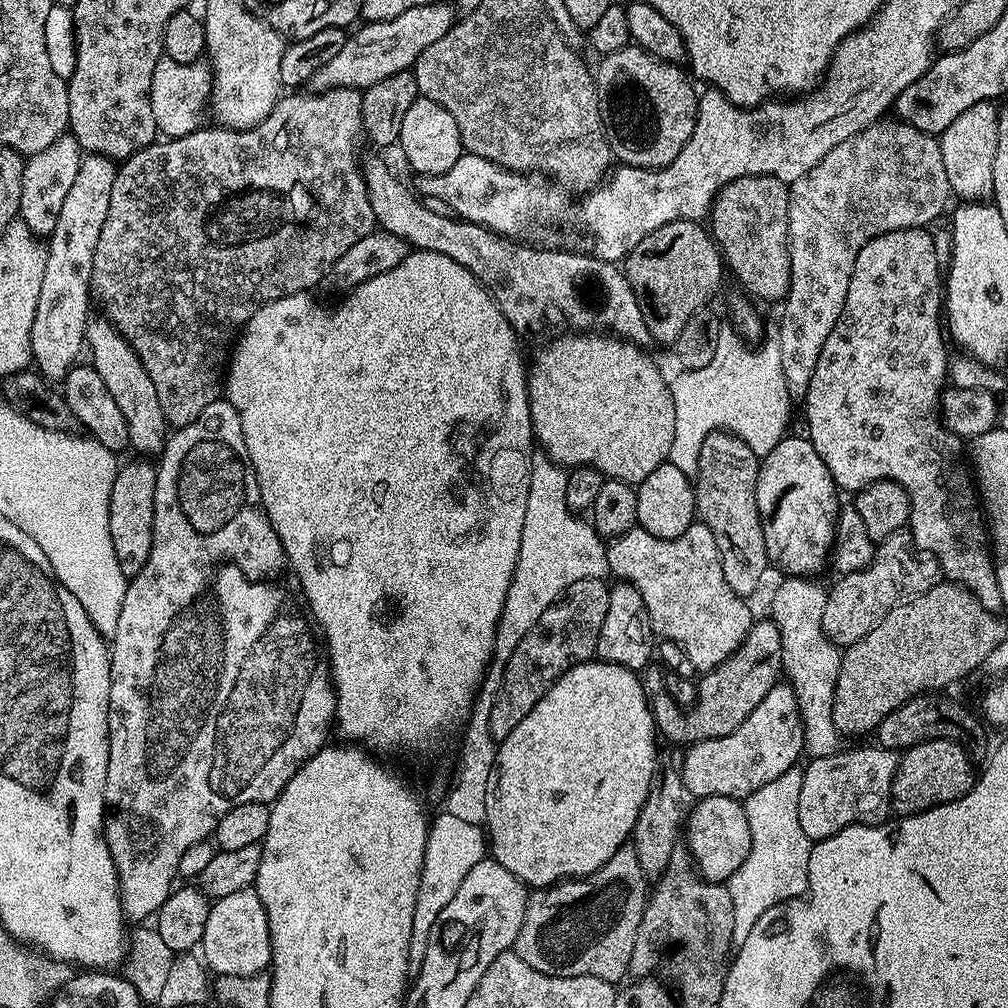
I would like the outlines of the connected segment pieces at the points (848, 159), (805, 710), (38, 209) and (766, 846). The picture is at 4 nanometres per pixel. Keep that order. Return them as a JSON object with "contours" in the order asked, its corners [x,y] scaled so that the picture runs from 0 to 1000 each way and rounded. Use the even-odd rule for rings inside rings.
{"contours":[[[[874,118],[872,121],[863,124],[862,127],[857,127],[851,133],[839,137],[839,141],[835,141],[835,145],[827,145],[827,149],[823,149],[823,153],[819,153],[819,157],[815,157],[815,161],[812,161],[812,165],[808,165],[808,169],[804,169],[796,177],[785,180],[782,188],[784,284],[776,299],[778,314],[774,317],[772,340],[774,342],[774,350],[776,351],[776,371],[780,371],[782,392],[790,399],[797,398],[798,393],[802,389],[804,375],[808,375],[808,363],[812,363],[812,351],[815,351],[815,343],[819,339],[819,335],[823,335],[823,327],[827,327],[827,323],[839,304],[839,288],[843,284],[843,276],[847,272],[847,260],[851,256],[855,244],[859,244],[859,240],[863,240],[880,230],[895,228],[896,226],[916,226],[924,223],[924,218],[929,218],[936,212],[937,205],[939,204],[940,198],[942,199],[944,194],[944,186],[938,177],[938,165],[935,165],[935,149],[933,148],[932,138],[928,135],[921,135],[915,129],[909,129],[907,125],[898,123],[892,118],[881,118]]],[[[782,571],[778,576],[775,574],[767,585],[768,597],[764,610],[764,614],[772,621],[772,629],[776,629],[776,667],[790,689],[798,721],[798,746],[806,752],[824,750],[831,742],[831,727],[825,715],[825,693],[835,650],[834,644],[823,638],[815,625],[815,605],[819,605],[821,589],[818,580],[809,579],[810,577],[809,574],[796,571]]],[[[69,133],[60,135],[46,149],[25,158],[19,217],[37,236],[48,236],[54,228],[62,200],[72,184],[80,158],[79,142]]],[[[797,761],[785,762],[780,768],[768,772],[768,776],[752,780],[752,784],[737,795],[740,815],[744,815],[744,847],[740,847],[740,855],[736,855],[720,874],[724,895],[728,895],[727,938],[740,935],[744,923],[748,923],[748,915],[752,915],[764,899],[789,893],[801,886],[808,835],[800,823],[796,823],[796,815],[792,815],[792,788],[796,784],[797,771]]]]}

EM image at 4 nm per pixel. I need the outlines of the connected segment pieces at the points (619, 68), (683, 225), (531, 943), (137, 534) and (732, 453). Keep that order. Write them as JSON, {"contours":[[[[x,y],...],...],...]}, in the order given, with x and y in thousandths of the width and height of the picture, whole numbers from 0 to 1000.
{"contours":[[[[630,46],[613,50],[594,62],[589,78],[608,156],[624,167],[660,167],[669,161],[690,124],[692,91],[687,88],[684,72]]],[[[670,218],[661,224],[653,224],[649,232],[641,232],[618,259],[617,269],[629,288],[629,296],[648,338],[652,342],[667,343],[677,331],[682,317],[697,307],[701,298],[713,288],[720,273],[720,263],[705,229],[697,221]]],[[[627,839],[614,841],[601,859],[589,863],[584,869],[564,871],[543,881],[531,882],[522,895],[522,907],[514,923],[510,938],[512,948],[530,958],[530,962],[538,962],[538,966],[588,968],[610,977],[624,967],[625,946],[629,946],[629,931],[633,931],[633,919],[643,896],[644,884],[644,870],[640,869],[637,855],[633,855],[633,847]]],[[[131,454],[128,460],[120,459],[115,465],[113,486],[109,486],[109,538],[117,550],[117,562],[124,573],[130,573],[145,562],[153,534],[153,486],[156,461],[147,454]]],[[[715,427],[705,429],[696,438],[696,446],[692,450],[692,466],[688,473],[690,490],[690,507],[693,515],[708,530],[708,534],[714,543],[716,554],[716,565],[720,569],[720,577],[728,589],[741,593],[752,583],[752,577],[763,566],[764,557],[760,550],[760,534],[756,530],[756,518],[752,510],[752,498],[750,497],[750,479],[754,469],[755,453],[744,446],[744,442],[735,433],[727,429]]]]}

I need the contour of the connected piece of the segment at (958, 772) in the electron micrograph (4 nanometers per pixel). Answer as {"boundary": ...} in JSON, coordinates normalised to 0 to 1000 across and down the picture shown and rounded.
{"boundary":[[[928,732],[909,738],[901,747],[893,750],[893,758],[885,777],[886,807],[893,810],[906,810],[923,804],[932,798],[946,796],[964,783],[966,777],[966,755],[954,739],[944,734]]]}

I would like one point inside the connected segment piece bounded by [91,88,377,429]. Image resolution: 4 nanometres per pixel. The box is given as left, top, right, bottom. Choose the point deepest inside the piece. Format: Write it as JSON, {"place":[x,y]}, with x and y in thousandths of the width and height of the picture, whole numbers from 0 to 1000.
{"place":[200,228]}

